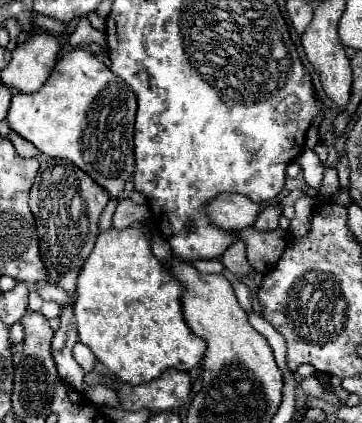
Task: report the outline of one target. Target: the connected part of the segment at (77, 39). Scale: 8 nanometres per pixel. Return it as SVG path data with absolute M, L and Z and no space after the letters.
M81 19L81 23L77 25L77 29L71 33L71 45L73 45L73 47L79 47L79 45L83 45L83 43L99 43L99 45L107 51L105 33L93 29L87 19Z

